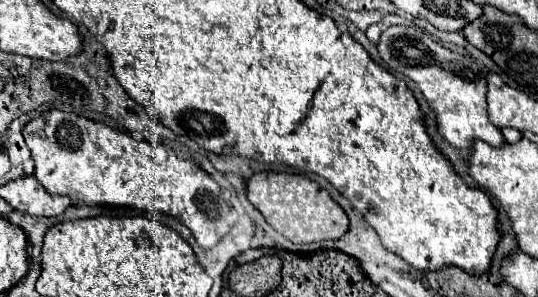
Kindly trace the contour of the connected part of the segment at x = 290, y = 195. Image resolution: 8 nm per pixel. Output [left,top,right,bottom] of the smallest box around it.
[247,171,349,243]

